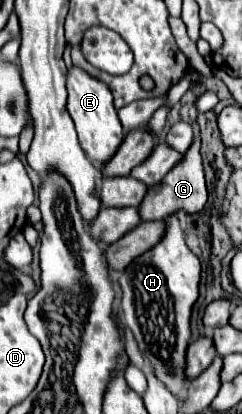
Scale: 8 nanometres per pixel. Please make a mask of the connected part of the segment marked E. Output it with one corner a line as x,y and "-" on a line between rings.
73,66
69,70
67,90
69,90
67,110
75,122
81,148
85,150
85,154
89,156
91,162
107,164
115,156
117,146
121,146
121,142
125,140
125,128
121,126
117,108
113,106
111,90
105,84
97,82
95,78
89,78
89,74
85,74
83,70
77,70
77,66

